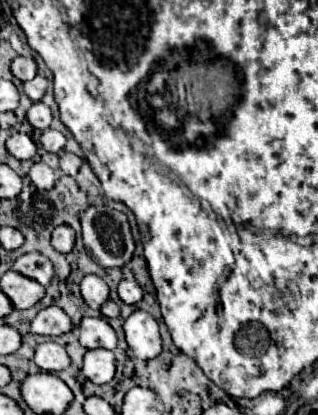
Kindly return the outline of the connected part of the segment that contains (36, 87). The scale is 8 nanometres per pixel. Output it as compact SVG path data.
M37 74L33 80L23 82L23 92L25 92L33 102L41 100L43 94L45 94L45 90L47 90L47 80L45 80L43 76L39 76L39 74Z

